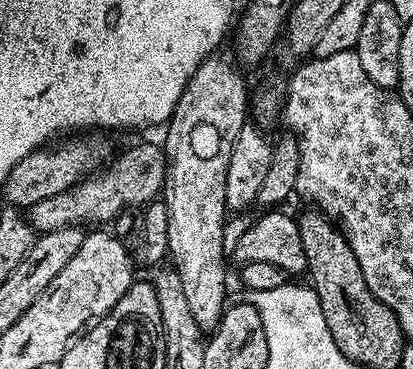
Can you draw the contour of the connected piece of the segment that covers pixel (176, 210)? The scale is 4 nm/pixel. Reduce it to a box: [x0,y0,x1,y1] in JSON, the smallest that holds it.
[165,55,249,331]

